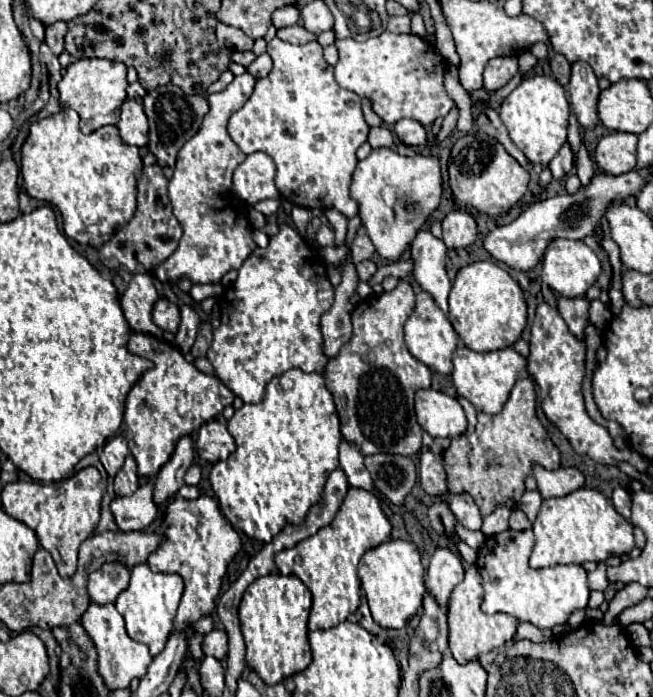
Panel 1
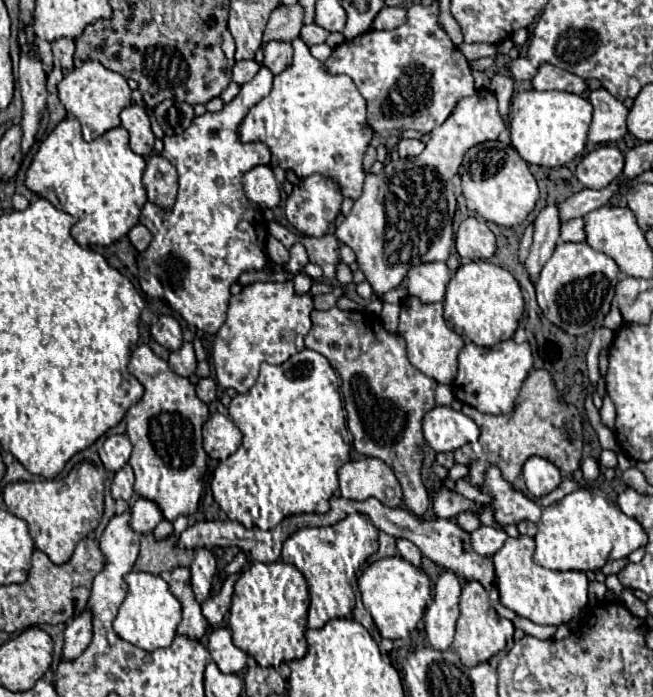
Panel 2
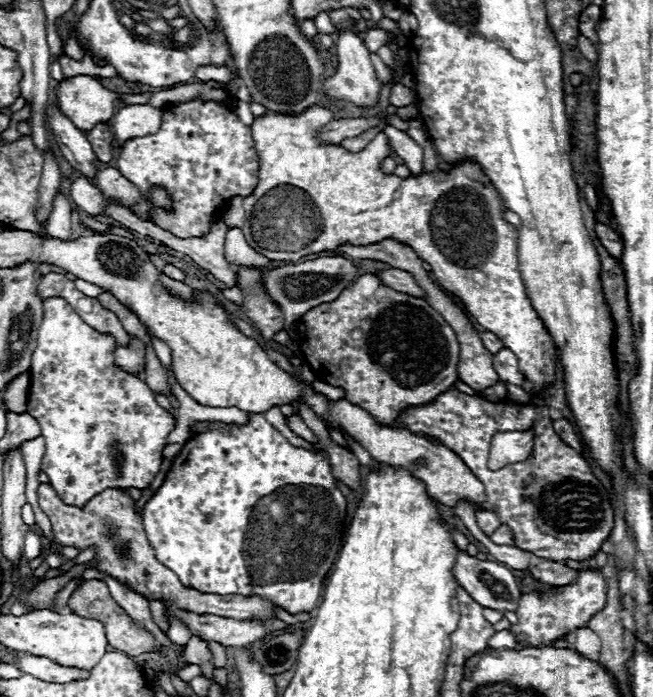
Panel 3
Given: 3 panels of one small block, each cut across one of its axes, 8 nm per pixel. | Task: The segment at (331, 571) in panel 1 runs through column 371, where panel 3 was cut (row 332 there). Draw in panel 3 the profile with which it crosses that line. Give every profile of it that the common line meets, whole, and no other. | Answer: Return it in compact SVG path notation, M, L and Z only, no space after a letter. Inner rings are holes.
M310 106L302 114L280 114L266 110L264 116L254 118L252 136L260 158L258 184L250 196L244 198L244 236L246 242L270 260L298 262L302 256L332 250L342 242L372 244L388 236L404 240L416 248L416 254L432 266L436 282L456 294L466 312L486 330L500 336L500 340L516 354L518 368L526 378L542 376L540 382L550 388L556 370L556 344L538 318L526 296L524 282L518 272L518 230L504 220L504 204L476 160L468 160L448 172L422 172L420 176L398 178L380 172L380 162L390 154L390 144L384 132L376 134L360 152L348 152L336 144L322 144L318 132L334 118L326 106Z

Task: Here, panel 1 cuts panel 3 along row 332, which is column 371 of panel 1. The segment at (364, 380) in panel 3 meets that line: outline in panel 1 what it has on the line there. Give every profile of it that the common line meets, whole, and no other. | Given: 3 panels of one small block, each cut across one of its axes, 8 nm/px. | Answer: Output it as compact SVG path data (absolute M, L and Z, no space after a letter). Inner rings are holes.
M398 282L398 286L392 292L372 294L370 298L362 300L352 310L352 326L354 334L344 348L340 348L340 354L332 358L324 370L326 376L326 388L334 394L336 410L342 424L342 438L354 446L360 448L364 456L370 454L394 454L394 456L406 456L414 458L422 448L422 428L416 422L414 414L414 394L420 388L430 388L432 372L418 362L404 344L404 322L412 314L414 308L414 290L408 282Z

